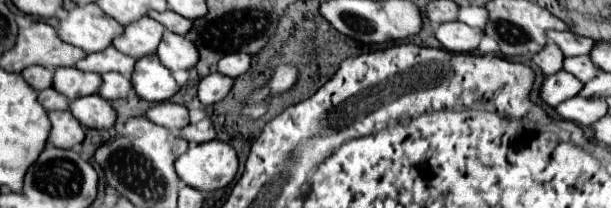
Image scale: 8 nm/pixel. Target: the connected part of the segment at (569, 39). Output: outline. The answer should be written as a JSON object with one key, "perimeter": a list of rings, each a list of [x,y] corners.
{"perimeter":[[[548,31],[546,33],[548,41],[554,41],[560,51],[564,53],[564,57],[576,57],[576,55],[588,55],[594,41],[588,39],[588,37],[580,37],[580,35],[574,35],[570,31]]]}

